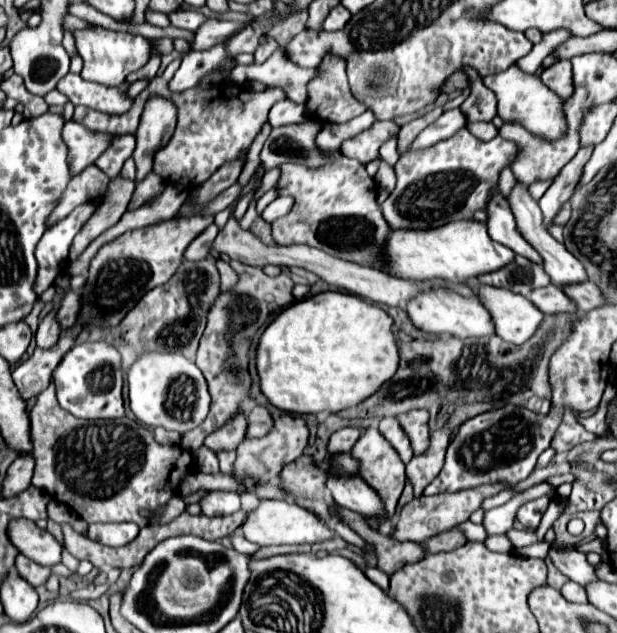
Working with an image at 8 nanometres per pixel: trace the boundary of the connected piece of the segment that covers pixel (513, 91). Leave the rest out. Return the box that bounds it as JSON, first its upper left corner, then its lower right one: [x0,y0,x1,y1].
[483,66,565,140]

